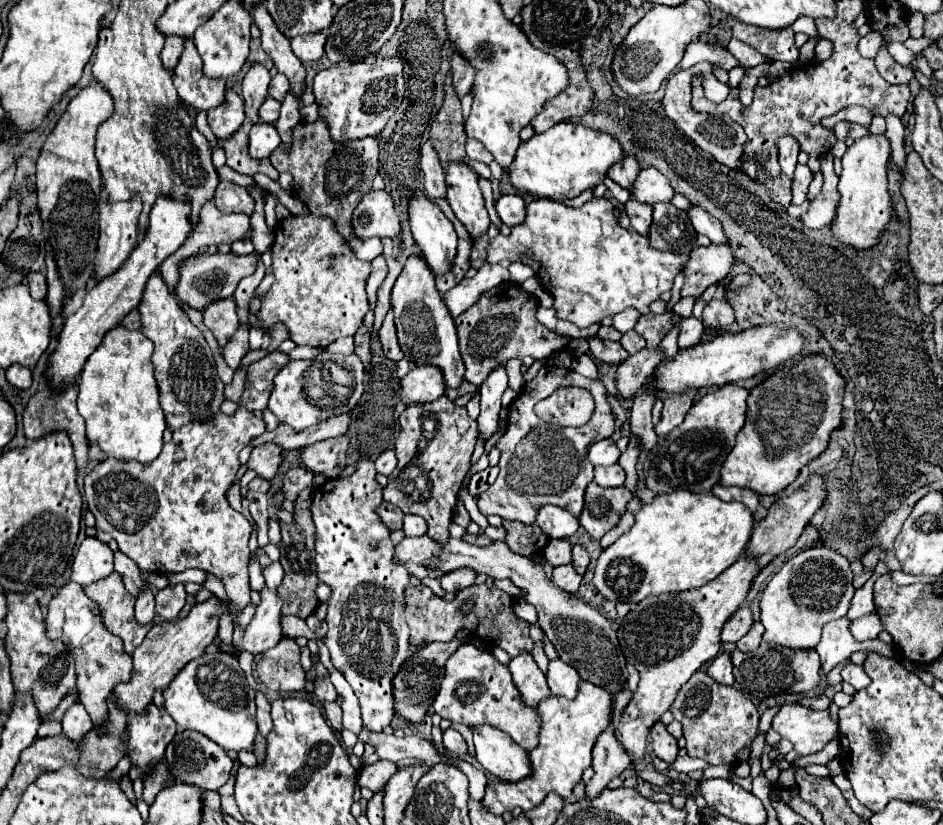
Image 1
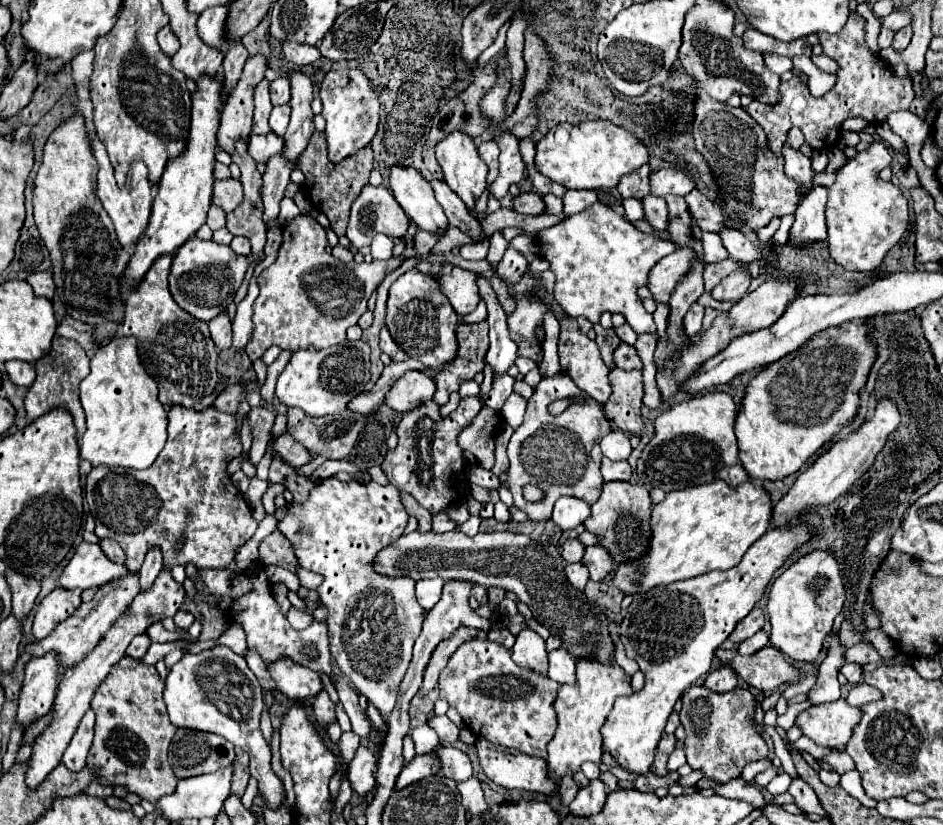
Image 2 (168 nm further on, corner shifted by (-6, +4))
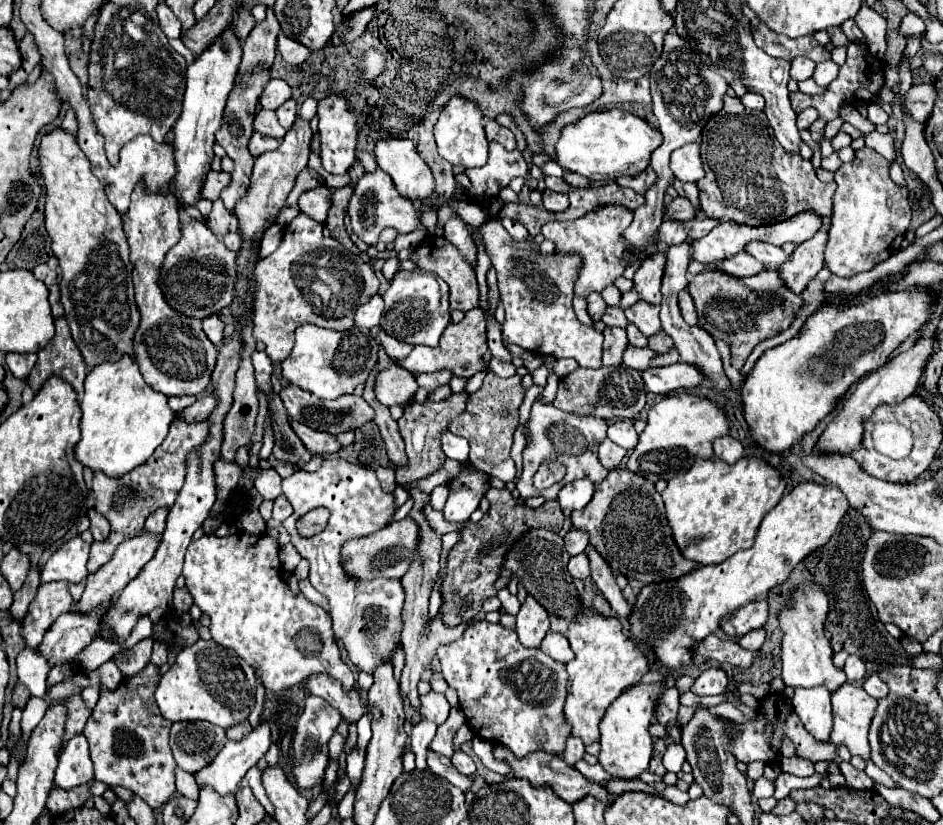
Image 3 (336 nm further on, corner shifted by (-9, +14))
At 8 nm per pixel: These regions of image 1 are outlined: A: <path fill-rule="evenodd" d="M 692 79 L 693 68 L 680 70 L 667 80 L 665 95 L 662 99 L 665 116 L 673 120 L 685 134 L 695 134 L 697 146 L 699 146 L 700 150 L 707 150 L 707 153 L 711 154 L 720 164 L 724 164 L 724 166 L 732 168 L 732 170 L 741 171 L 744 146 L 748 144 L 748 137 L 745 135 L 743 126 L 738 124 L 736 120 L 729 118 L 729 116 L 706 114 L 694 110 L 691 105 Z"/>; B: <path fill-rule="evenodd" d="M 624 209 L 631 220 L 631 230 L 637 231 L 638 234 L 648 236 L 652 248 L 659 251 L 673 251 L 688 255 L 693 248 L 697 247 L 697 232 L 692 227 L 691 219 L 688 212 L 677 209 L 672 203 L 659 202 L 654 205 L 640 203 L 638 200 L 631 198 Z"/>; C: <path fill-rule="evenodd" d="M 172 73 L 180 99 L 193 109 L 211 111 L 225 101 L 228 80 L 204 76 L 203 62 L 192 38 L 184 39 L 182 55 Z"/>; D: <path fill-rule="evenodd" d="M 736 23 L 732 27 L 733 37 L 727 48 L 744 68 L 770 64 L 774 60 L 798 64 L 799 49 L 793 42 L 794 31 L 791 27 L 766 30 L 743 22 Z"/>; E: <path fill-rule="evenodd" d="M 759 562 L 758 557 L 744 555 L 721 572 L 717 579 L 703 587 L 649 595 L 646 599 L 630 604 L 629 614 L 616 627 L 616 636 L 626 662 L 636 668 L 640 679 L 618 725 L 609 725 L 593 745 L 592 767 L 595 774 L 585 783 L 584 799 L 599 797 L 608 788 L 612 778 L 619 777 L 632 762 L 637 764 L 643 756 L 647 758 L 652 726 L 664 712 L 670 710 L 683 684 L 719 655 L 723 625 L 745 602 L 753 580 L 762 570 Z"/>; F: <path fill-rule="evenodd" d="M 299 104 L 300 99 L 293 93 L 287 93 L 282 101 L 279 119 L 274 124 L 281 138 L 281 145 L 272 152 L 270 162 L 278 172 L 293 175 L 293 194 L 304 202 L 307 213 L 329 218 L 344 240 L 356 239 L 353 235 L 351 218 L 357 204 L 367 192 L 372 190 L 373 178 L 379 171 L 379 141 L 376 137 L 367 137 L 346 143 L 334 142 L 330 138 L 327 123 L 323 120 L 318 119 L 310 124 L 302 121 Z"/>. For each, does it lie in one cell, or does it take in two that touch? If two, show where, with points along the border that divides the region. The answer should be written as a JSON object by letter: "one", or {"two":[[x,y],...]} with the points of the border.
{"A":"one","B":{"two":[[653,205],[652,220],[648,235]]},"C":"one","D":{"two":[[733,37],[751,45],[770,61]]},"E":{"two":[[615,726],[615,738],[629,756],[631,762]]},"F":{"two":[[301,121],[292,129],[290,148],[283,150],[280,146]]}}

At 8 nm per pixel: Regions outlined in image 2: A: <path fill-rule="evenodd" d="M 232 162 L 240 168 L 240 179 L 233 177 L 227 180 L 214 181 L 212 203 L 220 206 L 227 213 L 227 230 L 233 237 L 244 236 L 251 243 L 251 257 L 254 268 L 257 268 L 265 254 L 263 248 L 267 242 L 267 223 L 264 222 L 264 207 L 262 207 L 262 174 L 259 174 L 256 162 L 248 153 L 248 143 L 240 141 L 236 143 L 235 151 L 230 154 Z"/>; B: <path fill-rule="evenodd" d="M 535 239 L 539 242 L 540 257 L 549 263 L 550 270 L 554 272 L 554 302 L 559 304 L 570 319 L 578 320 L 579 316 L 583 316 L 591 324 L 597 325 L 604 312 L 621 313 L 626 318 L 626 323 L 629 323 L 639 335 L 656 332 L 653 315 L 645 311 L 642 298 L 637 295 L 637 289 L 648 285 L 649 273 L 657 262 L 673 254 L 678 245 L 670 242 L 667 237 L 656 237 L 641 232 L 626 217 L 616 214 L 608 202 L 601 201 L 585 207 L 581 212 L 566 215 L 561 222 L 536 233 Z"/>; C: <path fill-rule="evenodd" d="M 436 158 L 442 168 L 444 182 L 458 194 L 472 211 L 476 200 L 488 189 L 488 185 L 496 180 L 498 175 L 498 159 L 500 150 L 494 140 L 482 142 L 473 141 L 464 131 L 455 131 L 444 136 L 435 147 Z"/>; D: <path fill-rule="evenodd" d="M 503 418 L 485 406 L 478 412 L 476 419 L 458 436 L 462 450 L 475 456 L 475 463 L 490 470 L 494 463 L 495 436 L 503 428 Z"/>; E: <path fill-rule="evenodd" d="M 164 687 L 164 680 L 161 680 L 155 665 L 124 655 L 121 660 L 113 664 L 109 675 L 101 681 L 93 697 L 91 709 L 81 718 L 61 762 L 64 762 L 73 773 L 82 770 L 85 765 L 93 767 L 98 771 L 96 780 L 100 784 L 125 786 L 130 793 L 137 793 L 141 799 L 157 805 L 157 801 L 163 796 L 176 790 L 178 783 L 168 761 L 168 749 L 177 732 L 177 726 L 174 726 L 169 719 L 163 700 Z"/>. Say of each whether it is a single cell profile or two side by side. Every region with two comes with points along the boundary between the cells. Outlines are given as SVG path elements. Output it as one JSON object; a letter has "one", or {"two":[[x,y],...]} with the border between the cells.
{"A":{"two":[[240,179],[243,198],[235,209],[227,213]]},"B":"one","C":{"two":[[477,141],[475,146],[478,155],[487,166],[486,182],[488,184]]},"D":"one","E":{"two":[[92,709],[95,721],[93,739],[85,759],[86,764]]}}

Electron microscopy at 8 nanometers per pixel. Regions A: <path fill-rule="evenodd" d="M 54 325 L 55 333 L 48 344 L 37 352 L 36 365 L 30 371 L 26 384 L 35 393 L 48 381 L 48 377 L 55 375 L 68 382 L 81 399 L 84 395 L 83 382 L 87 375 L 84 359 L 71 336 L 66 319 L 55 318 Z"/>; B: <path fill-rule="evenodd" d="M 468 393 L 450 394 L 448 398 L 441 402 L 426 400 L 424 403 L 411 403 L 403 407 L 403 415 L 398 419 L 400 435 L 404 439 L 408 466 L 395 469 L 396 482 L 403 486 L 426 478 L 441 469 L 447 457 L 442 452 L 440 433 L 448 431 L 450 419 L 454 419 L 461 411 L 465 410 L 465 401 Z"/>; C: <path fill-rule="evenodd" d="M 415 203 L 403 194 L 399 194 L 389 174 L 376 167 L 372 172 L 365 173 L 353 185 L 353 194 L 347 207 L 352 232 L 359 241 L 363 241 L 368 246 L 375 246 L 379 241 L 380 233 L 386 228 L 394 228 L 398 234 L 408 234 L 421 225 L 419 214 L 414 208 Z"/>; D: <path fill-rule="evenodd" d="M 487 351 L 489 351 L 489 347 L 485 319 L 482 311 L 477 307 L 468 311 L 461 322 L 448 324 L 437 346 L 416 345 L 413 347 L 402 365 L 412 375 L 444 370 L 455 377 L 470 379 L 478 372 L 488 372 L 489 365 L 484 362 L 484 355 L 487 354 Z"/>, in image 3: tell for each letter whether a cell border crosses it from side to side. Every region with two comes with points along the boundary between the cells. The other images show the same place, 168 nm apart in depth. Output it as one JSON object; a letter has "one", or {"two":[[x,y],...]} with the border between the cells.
{"A":"one","B":"one","C":"one","D":"one"}

